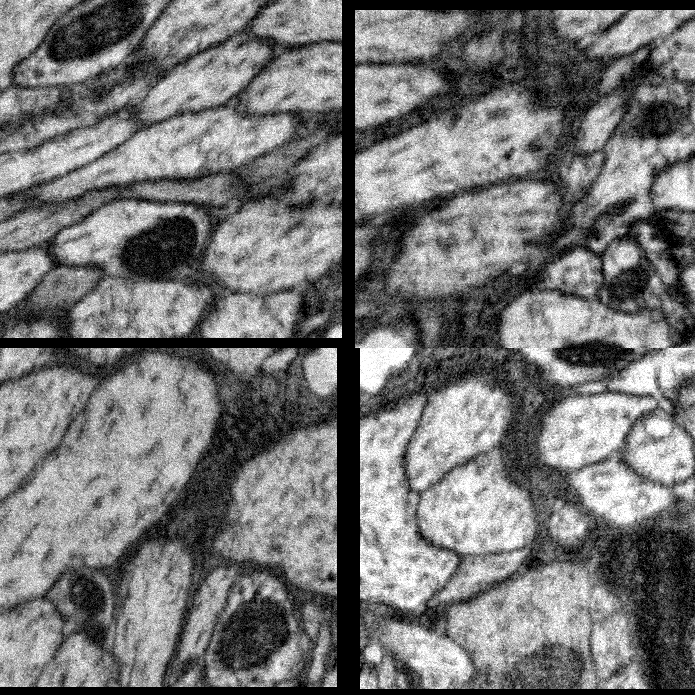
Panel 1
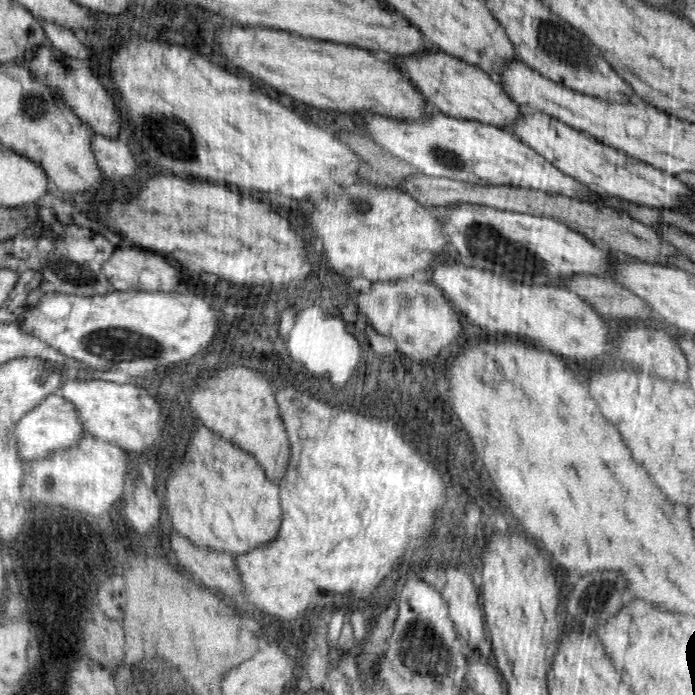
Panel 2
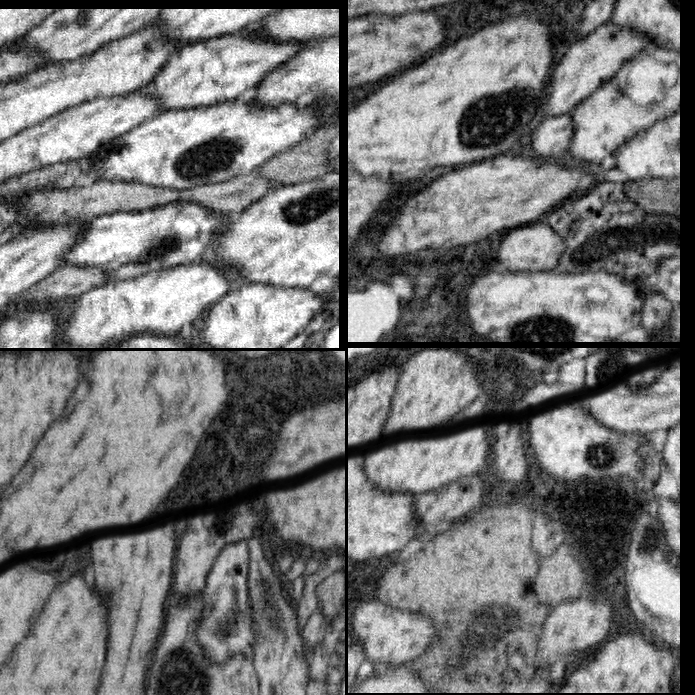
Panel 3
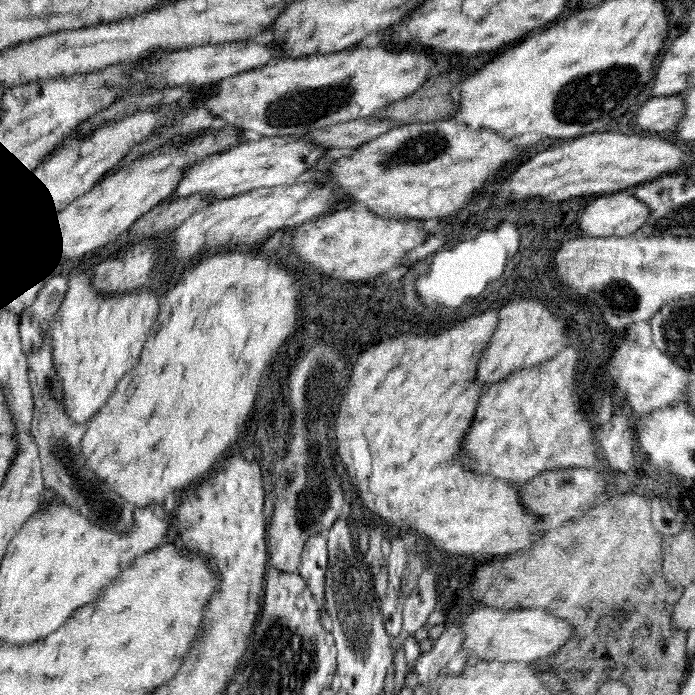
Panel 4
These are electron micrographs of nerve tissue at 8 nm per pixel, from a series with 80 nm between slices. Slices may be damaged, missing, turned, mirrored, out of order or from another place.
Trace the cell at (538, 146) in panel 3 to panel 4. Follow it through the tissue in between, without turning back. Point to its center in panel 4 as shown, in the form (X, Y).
(657, 115)

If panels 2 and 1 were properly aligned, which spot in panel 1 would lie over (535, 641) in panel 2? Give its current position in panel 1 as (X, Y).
(139, 625)

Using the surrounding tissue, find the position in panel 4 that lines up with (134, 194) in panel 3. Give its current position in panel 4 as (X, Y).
(219, 138)

